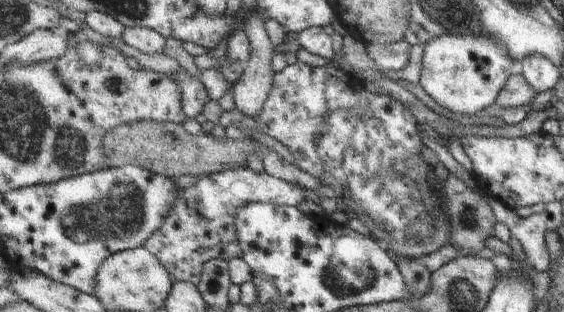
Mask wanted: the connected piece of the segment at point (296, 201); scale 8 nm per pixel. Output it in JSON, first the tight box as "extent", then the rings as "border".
{"extent":[146,167,310,287],"border":[[[230,167],[224,172],[199,176],[190,188],[180,190],[176,210],[164,226],[148,238],[146,250],[159,258],[171,274],[173,284],[186,281],[198,287],[207,262],[222,259],[244,258],[243,246],[236,234],[236,210],[254,202],[300,206],[310,199],[310,193],[297,183],[270,176],[268,172],[254,172],[250,168]]]}

